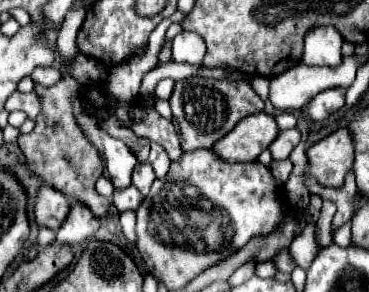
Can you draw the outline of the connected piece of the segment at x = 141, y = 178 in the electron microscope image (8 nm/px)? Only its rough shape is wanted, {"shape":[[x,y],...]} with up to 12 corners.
{"shape":[[148,162],[138,164],[132,184],[146,196],[154,182]]}

